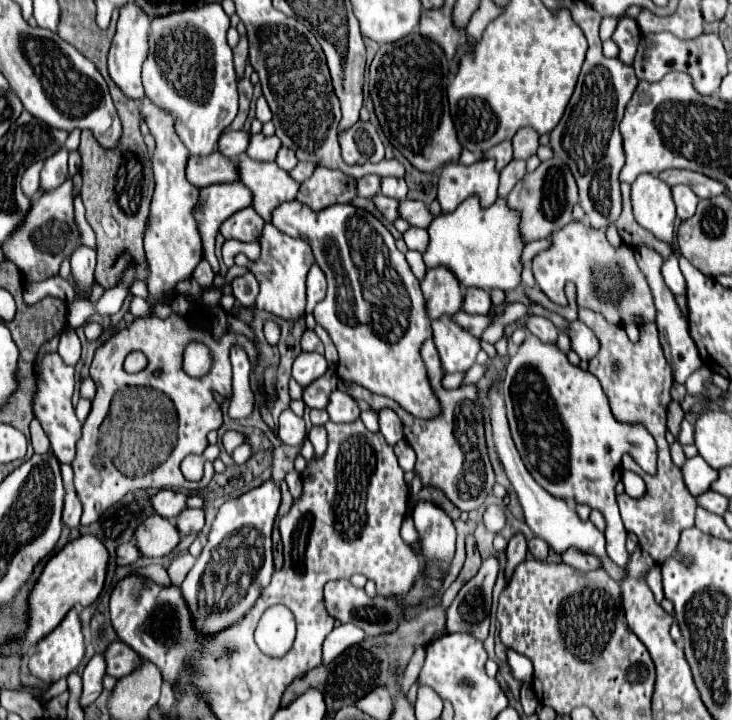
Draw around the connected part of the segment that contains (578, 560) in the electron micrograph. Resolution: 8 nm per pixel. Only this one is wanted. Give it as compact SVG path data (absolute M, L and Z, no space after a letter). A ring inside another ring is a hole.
M568 548L568 552L562 552L562 562L568 566L574 566L582 572L590 572L600 568L600 560L594 554L586 552L576 552L576 548Z

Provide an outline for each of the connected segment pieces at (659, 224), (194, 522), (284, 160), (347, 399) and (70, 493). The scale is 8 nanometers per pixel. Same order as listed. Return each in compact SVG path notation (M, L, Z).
M642 174L632 184L632 204L636 222L674 246L676 204L672 200L672 188L654 174Z
M186 508L182 510L182 514L176 518L176 526L180 528L182 536L190 536L190 534L198 534L204 528L204 510L194 510L194 508Z
M282 148L278 152L278 158L276 158L276 164L284 170L292 170L296 164L298 164L298 158L296 158L296 152L290 150L290 148Z
M340 390L332 392L326 412L330 414L330 420L338 422L338 424L354 422L356 418L360 418L360 408L358 408L356 400L350 394L340 392Z
M68 488L66 490L66 498L64 498L62 522L68 528L78 528L80 526L80 516L82 516L82 504L80 504L74 488Z

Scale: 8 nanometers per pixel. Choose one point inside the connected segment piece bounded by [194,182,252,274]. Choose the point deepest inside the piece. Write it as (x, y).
(217, 202)

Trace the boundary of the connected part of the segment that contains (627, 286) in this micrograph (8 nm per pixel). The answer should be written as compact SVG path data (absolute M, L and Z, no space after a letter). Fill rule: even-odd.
M570 222L562 230L554 232L550 250L540 252L532 260L532 272L540 290L558 306L568 306L564 284L574 282L578 306L604 314L604 318L612 324L644 324L652 322L656 316L652 294L636 264L634 250L630 250L626 244L616 250L606 240L606 232L592 228L588 222Z

